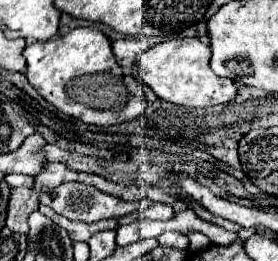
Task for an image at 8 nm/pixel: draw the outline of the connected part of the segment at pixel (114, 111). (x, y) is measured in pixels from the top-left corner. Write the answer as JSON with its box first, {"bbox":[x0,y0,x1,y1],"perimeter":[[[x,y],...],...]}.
{"bbox":[24,28,146,124],"perimeter":[[[74,28],[64,36],[28,44],[24,58],[28,62],[26,78],[36,92],[58,110],[86,124],[122,124],[138,118],[146,108],[142,84],[134,76],[124,76],[114,60],[110,40],[96,28]]]}

